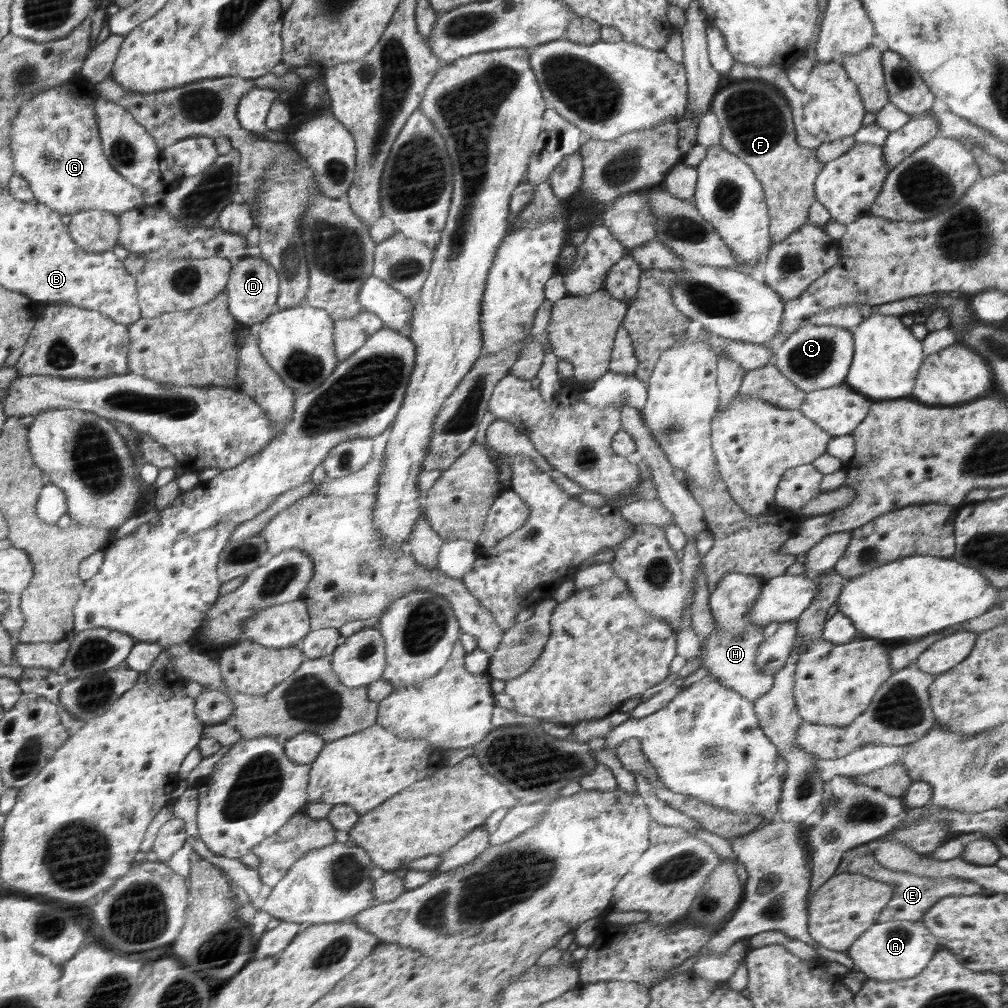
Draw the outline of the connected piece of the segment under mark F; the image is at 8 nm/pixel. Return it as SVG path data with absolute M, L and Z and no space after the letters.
M760 79L734 82L714 94L710 112L718 116L723 128L721 145L752 167L763 188L768 206L769 236L775 244L806 225L810 208L818 200L815 181L825 164L816 159L816 149L799 145L794 112L786 97L782 98L772 86Z

